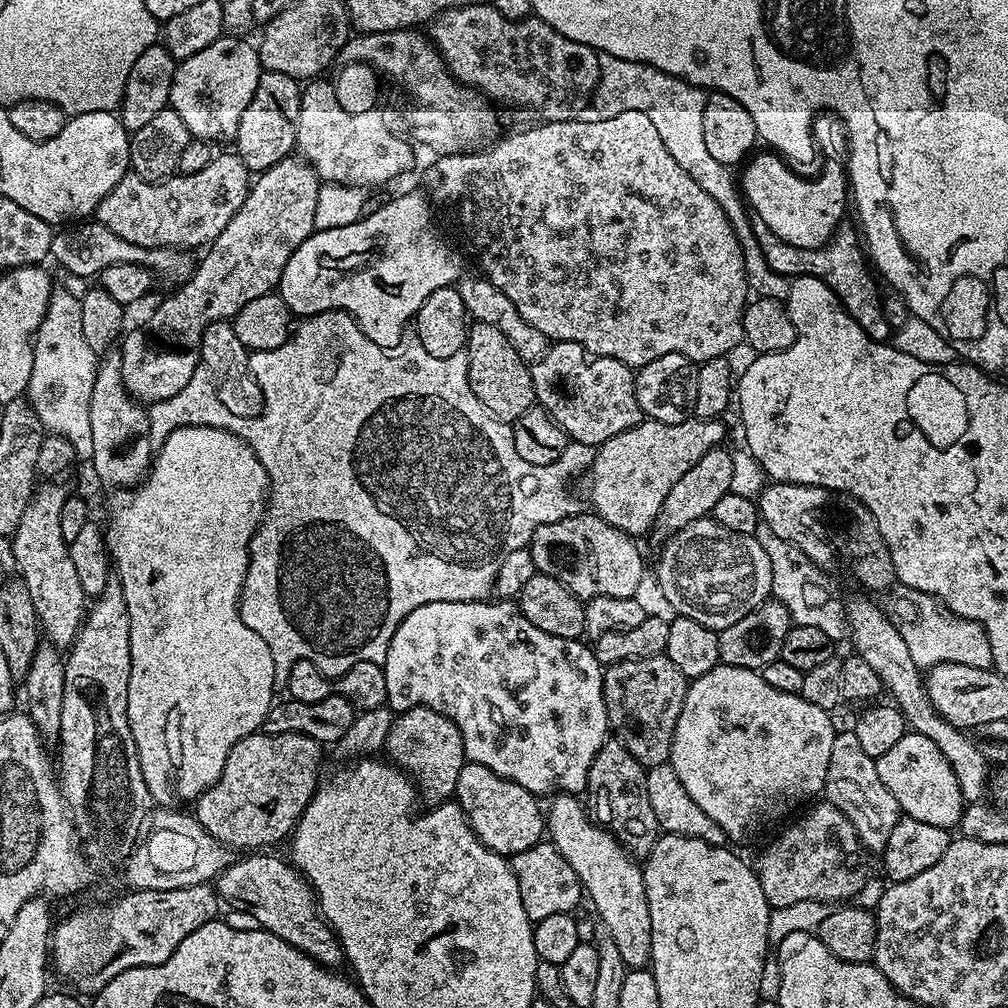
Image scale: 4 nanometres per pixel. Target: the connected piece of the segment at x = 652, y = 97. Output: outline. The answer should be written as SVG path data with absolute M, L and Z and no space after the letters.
M600 56L600 81L590 97L590 103L596 107L595 115L603 118L622 114L626 110L642 110L662 137L662 146L670 150L670 158L722 206L726 218L732 223L736 236L741 242L752 240L752 227L748 221L745 201L738 187L737 177L732 177L733 169L729 165L718 162L706 150L706 138L702 135L702 110L706 106L708 96L705 89L695 88L685 80L666 74L649 64L642 64L638 60L623 60L613 56Z

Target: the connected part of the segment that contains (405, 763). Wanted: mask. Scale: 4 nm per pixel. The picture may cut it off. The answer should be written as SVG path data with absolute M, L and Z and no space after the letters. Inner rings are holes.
M411 708L399 713L390 726L390 734L384 742L383 751L388 752L387 759L409 776L417 793L421 797L425 796L429 800L427 803L432 806L445 803L455 793L458 774L466 763L464 739L458 726L450 718L429 708Z

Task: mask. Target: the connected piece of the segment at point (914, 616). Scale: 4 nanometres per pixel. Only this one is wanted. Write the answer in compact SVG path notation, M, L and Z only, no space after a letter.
M901 587L899 591L892 600L891 615L896 627L900 629L902 638L906 638L906 646L910 646L910 658L914 658L917 666L961 664L992 668L990 642L986 630L979 622L964 620L960 616L953 616L947 610L942 610L936 597L925 592L905 587Z

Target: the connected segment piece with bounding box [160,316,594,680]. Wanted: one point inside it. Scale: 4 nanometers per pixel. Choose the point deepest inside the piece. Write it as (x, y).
(387, 491)

